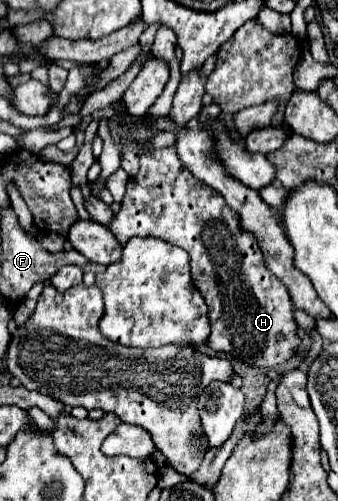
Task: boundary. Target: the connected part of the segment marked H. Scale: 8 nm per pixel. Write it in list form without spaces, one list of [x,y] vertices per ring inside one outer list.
[[[174,147],[148,149],[140,157],[140,171],[128,179],[122,207],[114,215],[114,221],[110,221],[108,229],[114,233],[120,245],[126,245],[130,237],[142,235],[142,237],[158,237],[186,249],[190,257],[190,277],[194,279],[194,287],[202,293],[208,305],[210,337],[206,343],[210,349],[222,351],[254,367],[274,367],[278,363],[284,363],[298,349],[300,333],[292,315],[294,305],[290,301],[286,285],[282,285],[282,281],[278,281],[278,277],[274,277],[266,269],[258,241],[252,233],[240,227],[238,213],[226,205],[226,201],[218,191],[198,181],[182,165]]]

